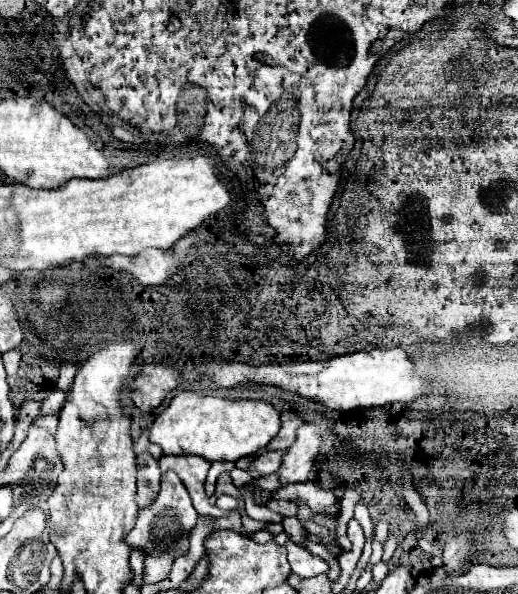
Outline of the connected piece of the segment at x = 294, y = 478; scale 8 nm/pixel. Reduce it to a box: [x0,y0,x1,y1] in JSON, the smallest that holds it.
[276,423,322,487]

